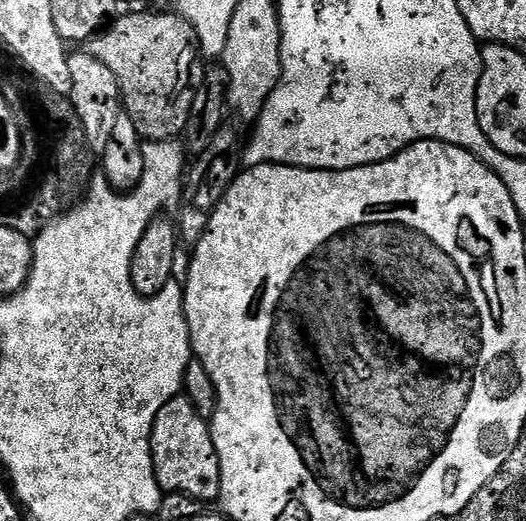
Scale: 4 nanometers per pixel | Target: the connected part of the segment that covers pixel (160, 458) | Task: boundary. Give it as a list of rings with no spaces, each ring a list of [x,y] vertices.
[[[185,394],[171,397],[155,417],[153,432],[149,438],[153,472],[162,492],[186,495],[201,503],[220,500],[221,470],[219,457],[210,424],[200,415]]]

